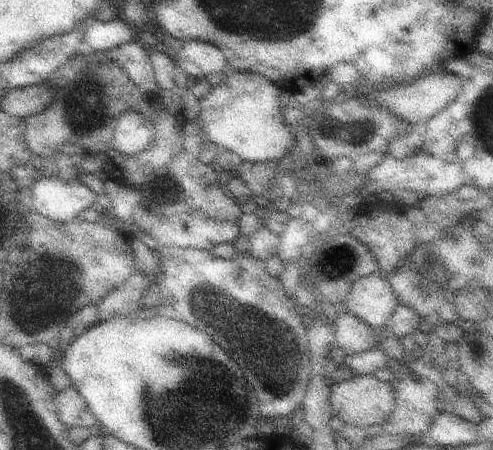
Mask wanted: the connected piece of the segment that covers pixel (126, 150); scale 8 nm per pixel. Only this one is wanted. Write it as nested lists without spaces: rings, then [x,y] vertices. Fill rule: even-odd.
[[[123,112],[117,118],[113,148],[125,156],[137,156],[155,142],[153,122],[139,112]]]

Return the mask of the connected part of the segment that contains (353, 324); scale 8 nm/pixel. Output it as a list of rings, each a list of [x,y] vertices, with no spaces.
[[[351,312],[333,316],[333,324],[335,324],[337,346],[347,356],[363,354],[381,342],[381,336],[375,332],[375,328],[371,328],[365,320],[361,320]]]

